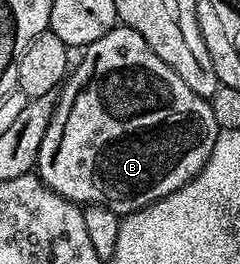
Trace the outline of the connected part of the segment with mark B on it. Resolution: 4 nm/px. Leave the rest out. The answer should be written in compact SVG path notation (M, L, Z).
M115 26L112 30L108 30L108 34L104 34L104 38L96 38L96 42L87 44L81 56L82 61L79 64L77 61L73 65L72 71L61 85L62 97L60 95L57 97L54 117L50 119L50 125L44 134L44 142L40 142L40 154L36 165L37 176L65 200L70 200L79 206L85 206L91 202L105 202L108 210L119 214L129 214L140 210L144 204L151 204L153 200L164 198L180 190L180 186L184 186L192 178L196 178L196 174L200 174L200 170L208 162L212 154L212 146L216 146L216 138L220 131L216 122L216 114L212 114L209 99L192 94L192 90L188 90L188 85L180 79L180 74L176 74L172 66L160 62L152 46L148 46L148 42L144 42L144 38L131 28Z

